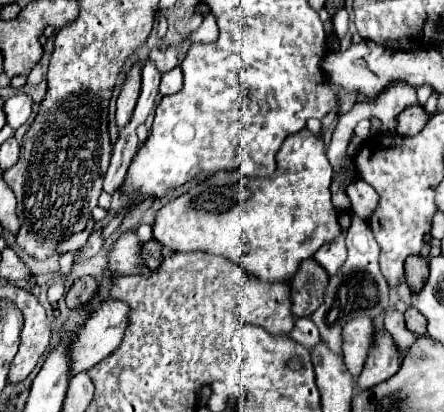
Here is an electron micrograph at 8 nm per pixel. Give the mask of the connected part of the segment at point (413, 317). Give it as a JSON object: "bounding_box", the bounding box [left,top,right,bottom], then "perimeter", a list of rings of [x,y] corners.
{"bounding_box":[404,306,428,336],"perimeter":[[[410,306],[404,314],[406,314],[406,326],[408,326],[412,332],[416,332],[416,334],[420,334],[420,336],[424,336],[424,334],[426,334],[426,326],[428,326],[426,316],[424,316],[424,314],[420,314],[414,306]]]}

